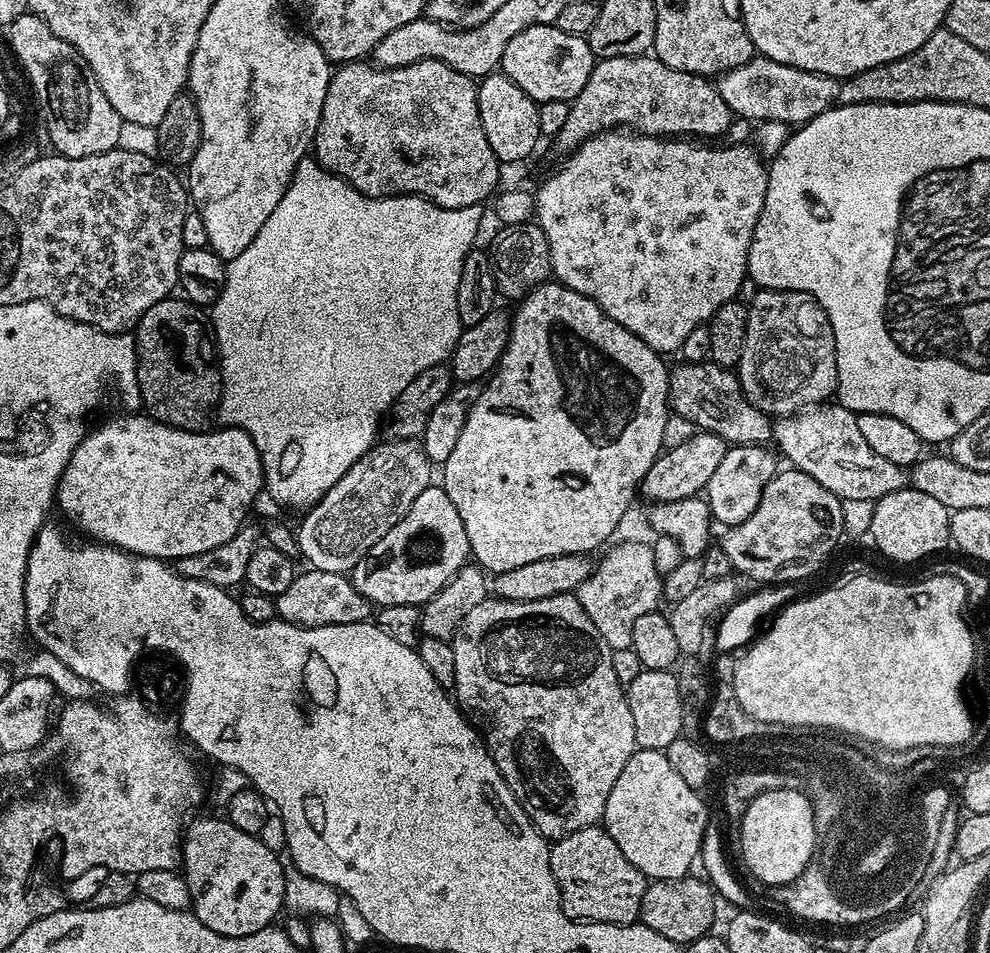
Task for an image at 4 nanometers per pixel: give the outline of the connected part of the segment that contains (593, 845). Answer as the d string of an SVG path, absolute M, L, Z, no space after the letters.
M603 827L574 830L550 848L550 866L558 882L560 904L571 920L593 924L635 924L640 919L646 877L618 850Z

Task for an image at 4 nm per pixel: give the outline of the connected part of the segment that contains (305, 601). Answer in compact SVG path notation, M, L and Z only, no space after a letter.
M309 567L308 572L301 571L282 590L282 594L274 597L276 614L279 619L313 628L314 626L338 626L339 624L362 624L371 621L374 616L374 605L353 586L351 579L343 572L318 570Z

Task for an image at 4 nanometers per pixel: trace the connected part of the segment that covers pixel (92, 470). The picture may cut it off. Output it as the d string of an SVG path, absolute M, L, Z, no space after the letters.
M147 414L141 416L112 416L104 420L96 429L93 427L80 440L80 445L74 450L70 462L60 479L60 485L56 487L55 503L60 504L64 516L80 532L85 532L85 537L93 541L110 544L113 548L120 548L123 552L131 552L133 556L149 556L155 560L175 562L193 556L203 554L205 550L214 550L214 546L222 546L222 542L230 542L238 530L245 527L248 516L248 507L256 500L256 495L264 488L264 467L258 446L241 428L229 428L216 426L213 432L201 430L199 432L187 432L181 428L175 428L169 424L163 424L160 420L154 420Z

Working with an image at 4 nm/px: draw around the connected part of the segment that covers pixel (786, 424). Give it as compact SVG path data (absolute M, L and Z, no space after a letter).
M839 402L801 409L773 423L773 441L791 467L809 474L820 485L843 500L875 502L886 494L907 487L909 473L894 462L880 457L859 431L856 413Z

